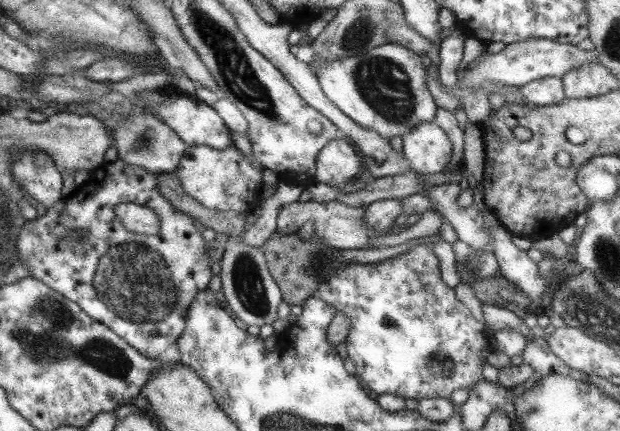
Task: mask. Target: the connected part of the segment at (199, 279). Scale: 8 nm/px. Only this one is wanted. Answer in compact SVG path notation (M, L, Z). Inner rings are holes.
M116 159L113 162L103 162L98 167L92 169L89 173L92 177L88 177L88 181L84 182L84 185L80 184L76 186L76 195L84 193L84 197L78 201L78 209L76 209L76 203L66 203L66 196L61 197L56 203L54 203L51 209L43 210L38 214L37 218L32 221L27 221L20 226L16 231L16 249L18 261L24 269L28 270L28 276L37 279L38 281L46 284L51 290L58 292L62 297L78 304L82 311L92 318L95 322L101 323L111 333L114 333L118 338L122 339L129 347L132 347L139 355L146 357L146 359L155 359L162 356L165 349L170 344L174 344L178 337L182 334L184 325L184 317L186 317L186 309L188 305L192 303L194 295L202 289L207 289L208 281L212 273L210 272L210 263L208 257L206 257L206 241L202 239L200 231L192 224L192 218L181 211L178 211L169 201L166 201L160 192L158 191L158 181L153 173L148 170L126 164L126 162ZM120 203L134 203L136 205L142 205L142 207L148 207L150 211L154 211L156 217L158 217L158 234L155 236L150 235L138 235L130 233L123 228L120 221L114 216L114 207L120 205ZM76 228L82 232L82 237L78 241L72 241L70 239L69 229Z

